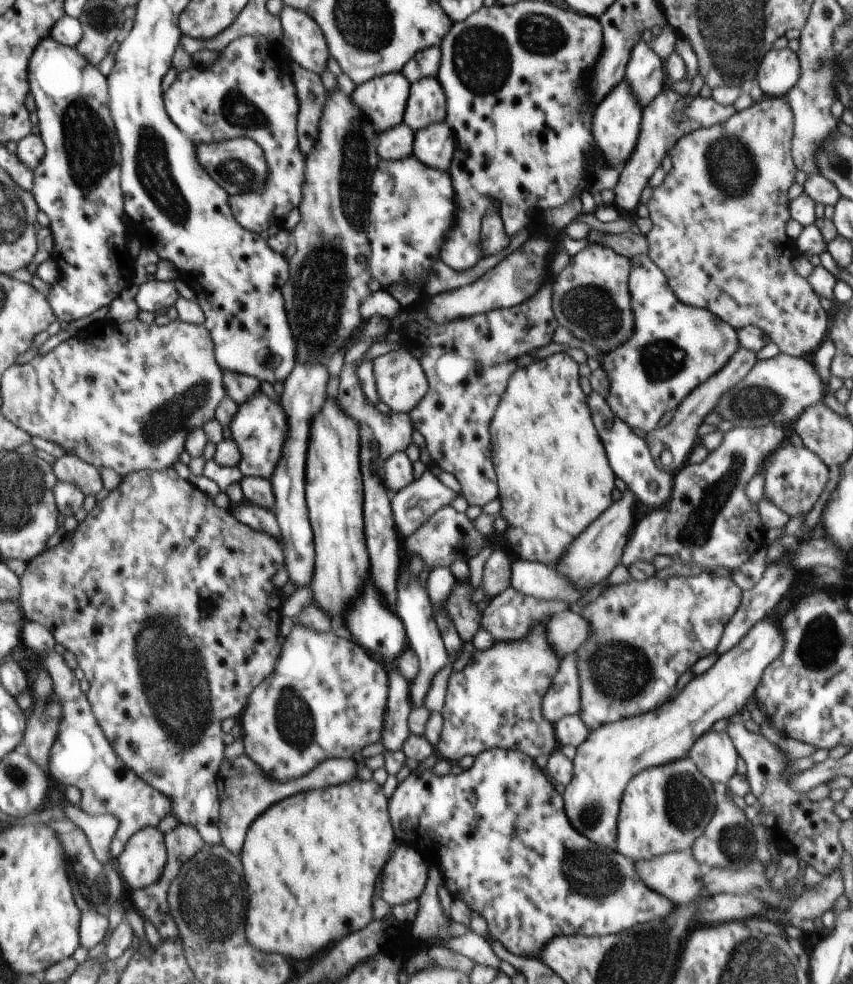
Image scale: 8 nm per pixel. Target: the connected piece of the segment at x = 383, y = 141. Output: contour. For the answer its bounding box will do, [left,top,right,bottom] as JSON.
[377,123,415,160]

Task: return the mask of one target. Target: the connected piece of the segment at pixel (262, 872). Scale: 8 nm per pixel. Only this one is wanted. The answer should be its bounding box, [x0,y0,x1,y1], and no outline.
[242,777,396,958]

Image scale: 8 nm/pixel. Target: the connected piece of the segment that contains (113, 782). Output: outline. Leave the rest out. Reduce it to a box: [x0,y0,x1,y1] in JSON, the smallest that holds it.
[40,650,171,858]

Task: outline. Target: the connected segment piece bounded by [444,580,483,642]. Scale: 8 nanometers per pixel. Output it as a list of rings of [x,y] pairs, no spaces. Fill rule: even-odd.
[[[457,582],[446,600],[446,614],[452,620],[454,628],[458,630],[464,642],[472,640],[476,632],[481,629],[482,615],[477,604],[471,600],[473,585],[468,582]]]

